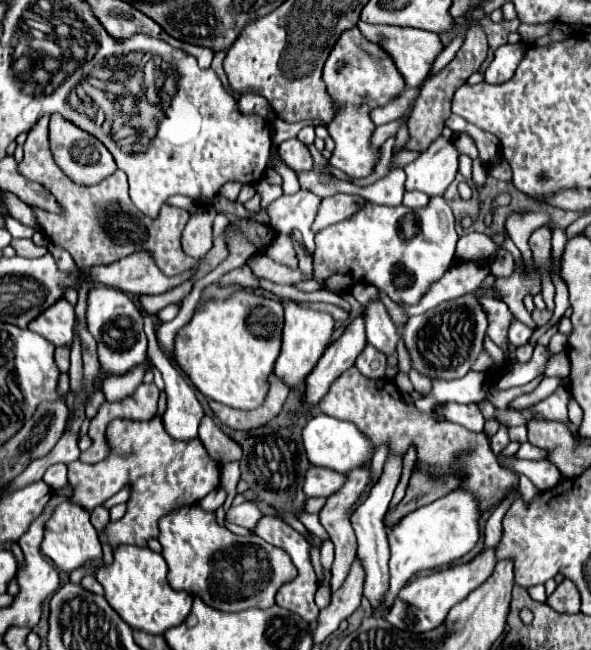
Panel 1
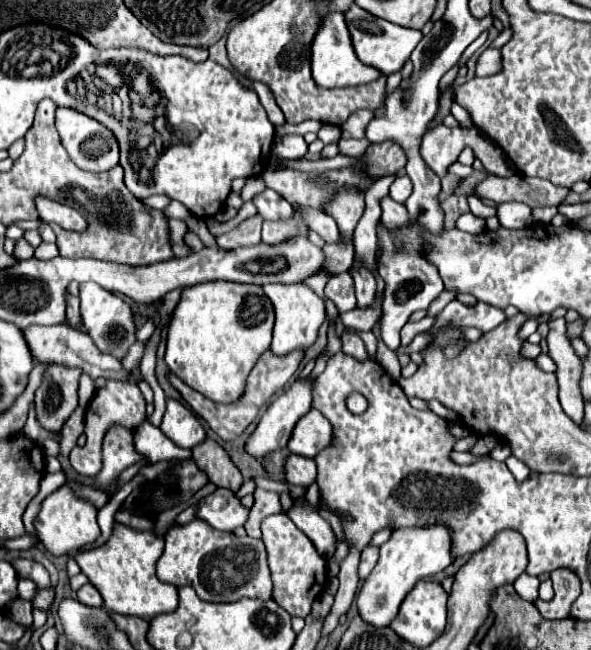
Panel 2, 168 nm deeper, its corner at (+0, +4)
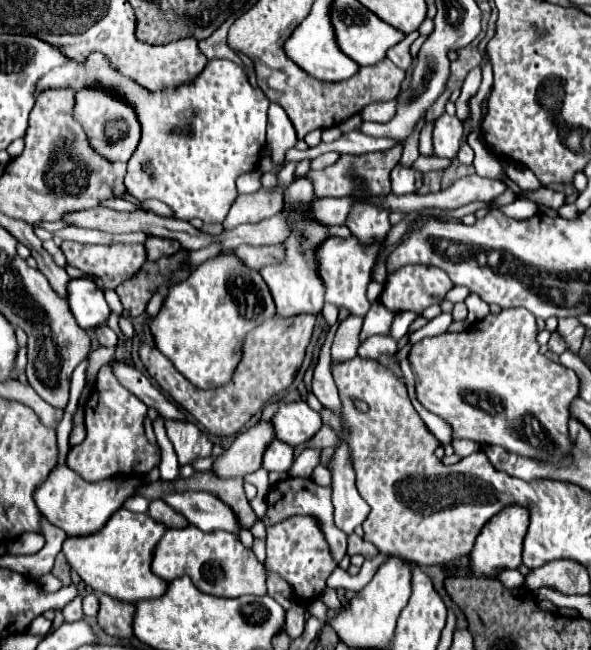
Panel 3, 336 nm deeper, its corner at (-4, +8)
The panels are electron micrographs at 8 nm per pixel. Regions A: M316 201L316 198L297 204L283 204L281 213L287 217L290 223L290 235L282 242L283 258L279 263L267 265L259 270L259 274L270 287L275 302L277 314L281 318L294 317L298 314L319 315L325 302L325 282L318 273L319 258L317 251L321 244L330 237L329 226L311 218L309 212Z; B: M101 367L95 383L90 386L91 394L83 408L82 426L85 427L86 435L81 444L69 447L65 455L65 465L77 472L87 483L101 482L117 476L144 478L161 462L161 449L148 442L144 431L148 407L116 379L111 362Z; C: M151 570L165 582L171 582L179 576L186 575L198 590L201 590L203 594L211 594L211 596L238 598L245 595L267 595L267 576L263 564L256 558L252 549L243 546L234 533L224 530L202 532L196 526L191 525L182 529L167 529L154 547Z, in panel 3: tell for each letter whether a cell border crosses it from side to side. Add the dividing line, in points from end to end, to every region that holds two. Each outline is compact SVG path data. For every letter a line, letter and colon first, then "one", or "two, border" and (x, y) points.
A: one
B: one
C: one

